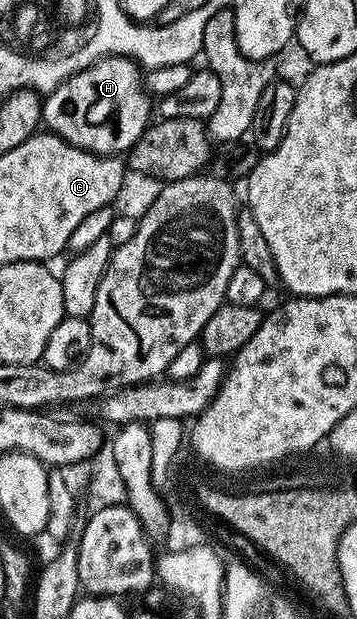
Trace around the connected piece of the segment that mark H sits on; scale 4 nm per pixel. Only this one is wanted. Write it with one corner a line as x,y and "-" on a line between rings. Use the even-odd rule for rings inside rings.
124,56
101,57
83,71
71,74
59,86
48,90
41,106
41,120
48,132
57,134
80,149
97,153
100,157
128,154
135,142
145,134
155,113
155,105
145,85
142,66

